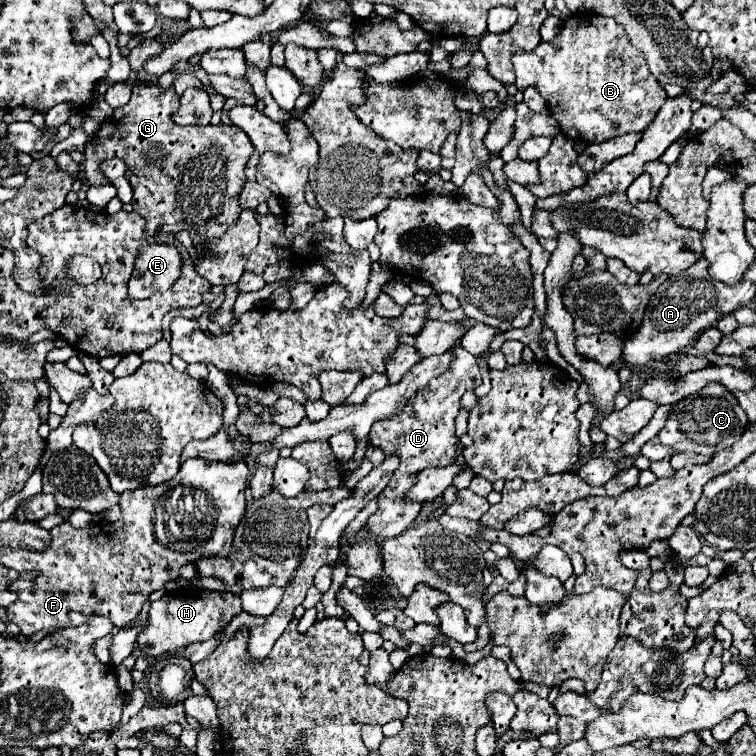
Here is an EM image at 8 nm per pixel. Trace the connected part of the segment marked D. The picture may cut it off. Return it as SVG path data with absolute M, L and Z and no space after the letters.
M454 347L456 361L450 365L448 373L432 379L424 391L416 395L416 399L408 401L408 405L388 421L378 421L372 427L370 443L384 451L384 455L398 455L400 465L394 471L388 487L378 496L378 509L372 514L365 527L367 533L374 538L390 538L400 535L406 527L411 527L423 504L405 500L408 489L416 485L418 473L426 467L444 467L454 461L456 451L456 435L454 435L454 419L460 411L460 399L468 389L476 389L482 383L480 367L476 357L462 347Z

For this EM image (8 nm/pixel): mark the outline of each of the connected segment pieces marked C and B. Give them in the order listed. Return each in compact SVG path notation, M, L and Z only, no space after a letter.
M720 383L706 385L698 393L682 399L668 415L664 429L660 431L658 439L672 447L676 453L702 453L702 455L716 455L732 443L736 443L748 427L748 419L744 409L736 403L736 397Z
M578 11L562 23L560 33L550 43L540 43L534 51L516 53L512 57L516 71L516 87L526 89L536 85L548 103L548 111L556 119L560 131L572 139L596 143L596 139L610 139L624 133L642 133L654 121L666 93L662 85L652 77L644 53L640 53L624 33L624 27L608 17L596 17L596 13Z

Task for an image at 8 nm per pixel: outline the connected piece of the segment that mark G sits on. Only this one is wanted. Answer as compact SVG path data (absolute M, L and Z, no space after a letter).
M158 85L134 87L132 97L124 107L114 109L114 115L106 119L86 145L84 145L84 175L90 185L102 185L104 177L98 169L100 161L108 157L120 157L128 165L128 181L134 189L132 207L146 219L146 233L178 233L188 231L194 245L202 245L206 239L222 237L240 217L238 195L244 187L246 163L254 151L252 143L234 143L232 133L206 133L214 127L180 127L172 121L178 107L176 91L162 89Z

